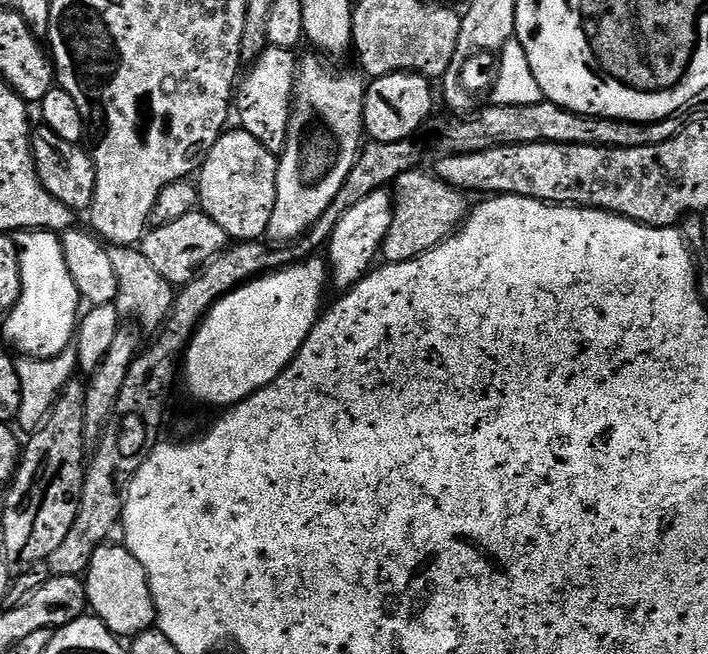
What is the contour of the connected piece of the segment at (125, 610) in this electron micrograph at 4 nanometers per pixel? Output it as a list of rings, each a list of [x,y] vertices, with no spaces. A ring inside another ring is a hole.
[[[105,542],[90,558],[90,566],[83,577],[91,615],[101,620],[118,638],[135,638],[149,631],[156,622],[156,603],[152,601],[146,570],[123,543]]]

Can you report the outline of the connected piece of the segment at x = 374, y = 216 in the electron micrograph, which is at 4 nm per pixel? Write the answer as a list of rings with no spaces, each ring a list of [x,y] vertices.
[[[381,190],[370,194],[370,198],[362,198],[362,202],[354,206],[354,210],[346,210],[342,222],[334,226],[334,234],[326,245],[326,263],[330,269],[331,283],[337,284],[340,290],[347,290],[364,279],[377,263],[376,256],[378,260],[384,247],[384,239],[390,230],[393,207],[393,197],[387,191]]]

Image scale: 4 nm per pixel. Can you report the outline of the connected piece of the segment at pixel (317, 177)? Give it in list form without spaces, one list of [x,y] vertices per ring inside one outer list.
[[[316,56],[299,57],[292,87],[292,112],[288,115],[288,137],[276,165],[276,201],[267,234],[273,245],[297,240],[311,224],[318,222],[326,206],[338,198],[342,182],[350,178],[350,170],[354,170],[360,158],[366,140],[366,80],[356,72],[339,72]]]

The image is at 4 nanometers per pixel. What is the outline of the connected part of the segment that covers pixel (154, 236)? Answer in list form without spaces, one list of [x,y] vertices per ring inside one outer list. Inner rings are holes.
[[[197,210],[170,222],[170,226],[158,226],[145,232],[138,247],[142,254],[146,254],[150,266],[154,266],[154,270],[158,270],[158,274],[162,274],[166,282],[183,286],[189,284],[200,273],[201,268],[223,252],[229,243],[226,230],[222,230],[222,226],[214,222],[214,218]]]

